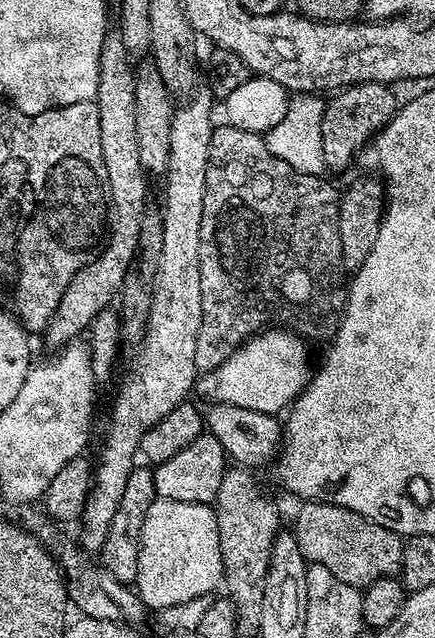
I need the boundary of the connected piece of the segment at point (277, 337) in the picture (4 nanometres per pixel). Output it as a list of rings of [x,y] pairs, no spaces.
[[[265,329],[252,335],[233,354],[225,357],[217,369],[198,376],[197,391],[211,403],[241,405],[241,409],[257,409],[266,415],[278,416],[309,387],[313,363],[311,367],[303,342],[304,336],[291,329]]]

